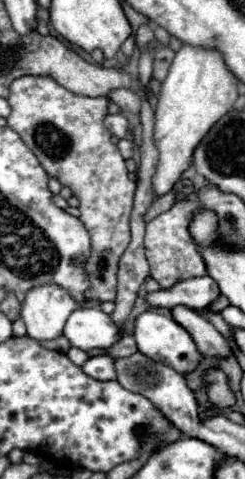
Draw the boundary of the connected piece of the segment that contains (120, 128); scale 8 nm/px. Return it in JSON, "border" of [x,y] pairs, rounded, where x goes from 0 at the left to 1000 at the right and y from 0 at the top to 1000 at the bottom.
{"border":[[[478,236],[478,240],[437,240],[437,244],[429,244],[429,265],[445,269],[445,278],[461,278],[461,282],[486,286],[486,290],[527,286],[527,278],[535,278],[527,257],[518,257],[518,248],[510,248],[494,236]]]}

